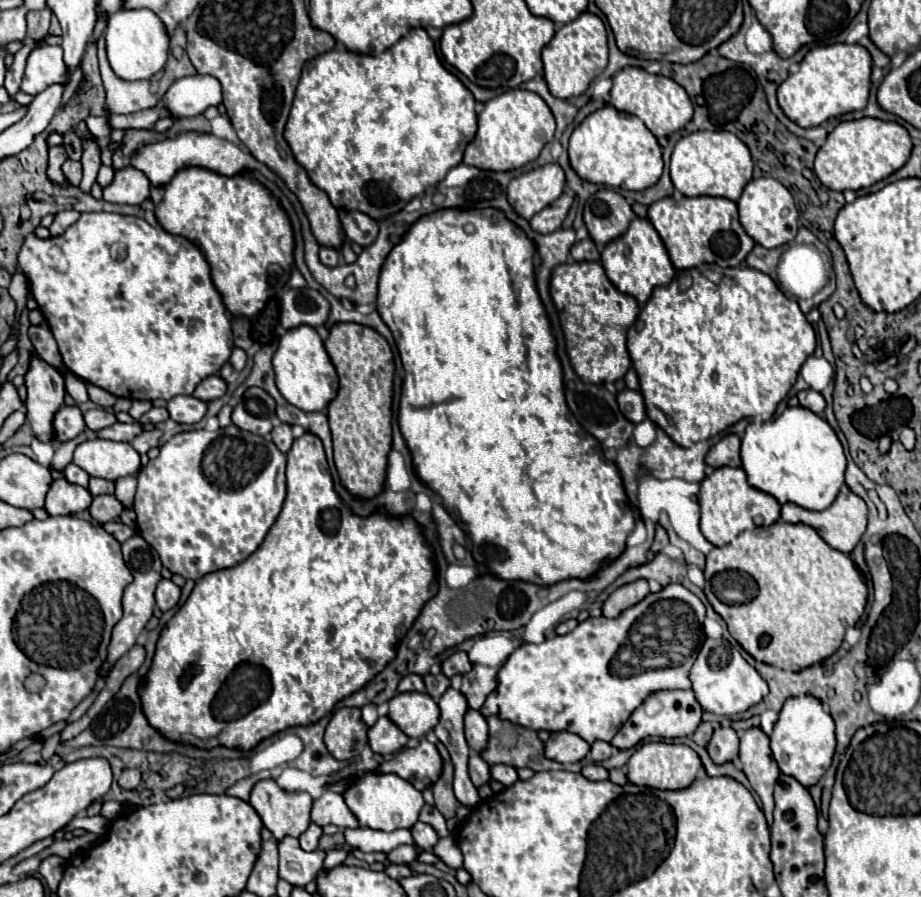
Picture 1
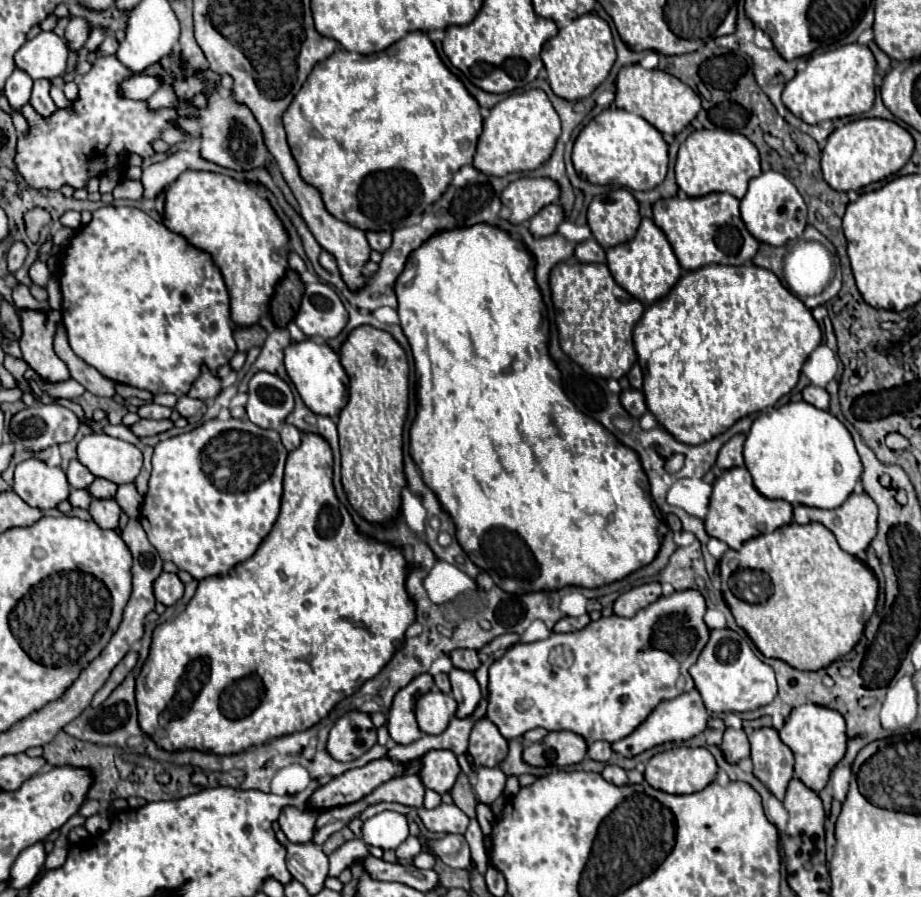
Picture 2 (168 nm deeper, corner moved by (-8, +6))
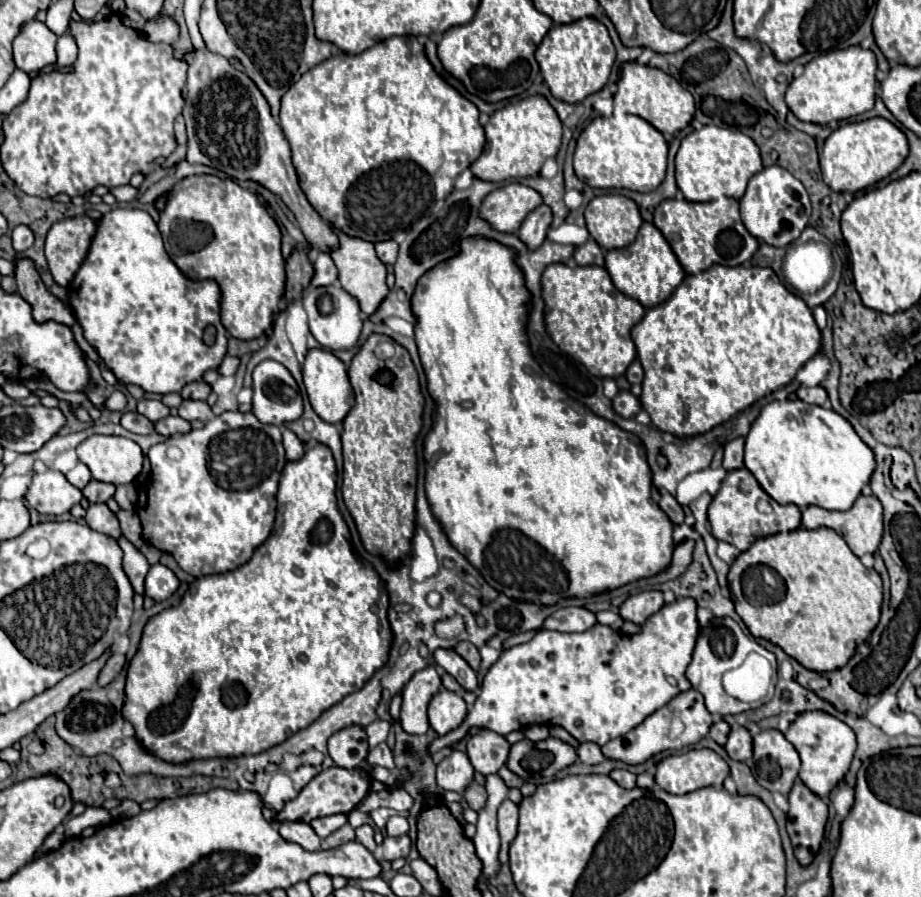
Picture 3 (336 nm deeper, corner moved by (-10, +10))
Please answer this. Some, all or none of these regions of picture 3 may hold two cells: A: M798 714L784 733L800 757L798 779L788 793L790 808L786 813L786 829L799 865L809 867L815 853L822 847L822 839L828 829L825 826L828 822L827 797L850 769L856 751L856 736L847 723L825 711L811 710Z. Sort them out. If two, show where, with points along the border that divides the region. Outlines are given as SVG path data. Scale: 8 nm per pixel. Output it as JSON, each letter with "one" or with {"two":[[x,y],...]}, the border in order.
{"A":{"two":[[798,777],[808,788],[826,800]]}}

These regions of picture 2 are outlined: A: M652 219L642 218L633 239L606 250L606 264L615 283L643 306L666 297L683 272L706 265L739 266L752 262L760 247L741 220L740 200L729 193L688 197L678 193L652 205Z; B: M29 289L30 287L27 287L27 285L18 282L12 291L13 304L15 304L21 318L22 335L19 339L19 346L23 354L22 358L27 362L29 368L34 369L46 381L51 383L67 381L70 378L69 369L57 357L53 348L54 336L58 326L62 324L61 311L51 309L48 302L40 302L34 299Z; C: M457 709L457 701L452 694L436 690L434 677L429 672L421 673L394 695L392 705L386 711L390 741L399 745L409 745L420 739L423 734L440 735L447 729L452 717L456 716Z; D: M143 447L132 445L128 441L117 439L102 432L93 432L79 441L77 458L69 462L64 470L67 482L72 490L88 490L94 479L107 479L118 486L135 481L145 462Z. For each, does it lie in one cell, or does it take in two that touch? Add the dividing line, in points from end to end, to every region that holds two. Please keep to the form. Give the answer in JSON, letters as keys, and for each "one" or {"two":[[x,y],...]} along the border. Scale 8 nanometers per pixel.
{"A":{"two":[[652,219],[664,235],[678,260],[678,264],[684,271]]},"B":{"two":[[49,308],[22,307],[17,309]]},"C":{"two":[[434,689],[425,692],[414,705],[416,722],[423,733]]},"D":{"two":[[76,459],[86,468],[95,478]]}}

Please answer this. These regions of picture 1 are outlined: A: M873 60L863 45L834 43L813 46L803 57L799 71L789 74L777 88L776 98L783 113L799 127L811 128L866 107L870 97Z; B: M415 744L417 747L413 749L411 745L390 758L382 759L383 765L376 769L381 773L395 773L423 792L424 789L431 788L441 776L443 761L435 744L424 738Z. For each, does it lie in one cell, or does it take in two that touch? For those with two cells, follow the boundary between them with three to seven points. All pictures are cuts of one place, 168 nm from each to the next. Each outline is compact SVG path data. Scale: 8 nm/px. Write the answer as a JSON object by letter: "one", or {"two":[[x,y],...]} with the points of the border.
{"A":"one","B":"one"}

